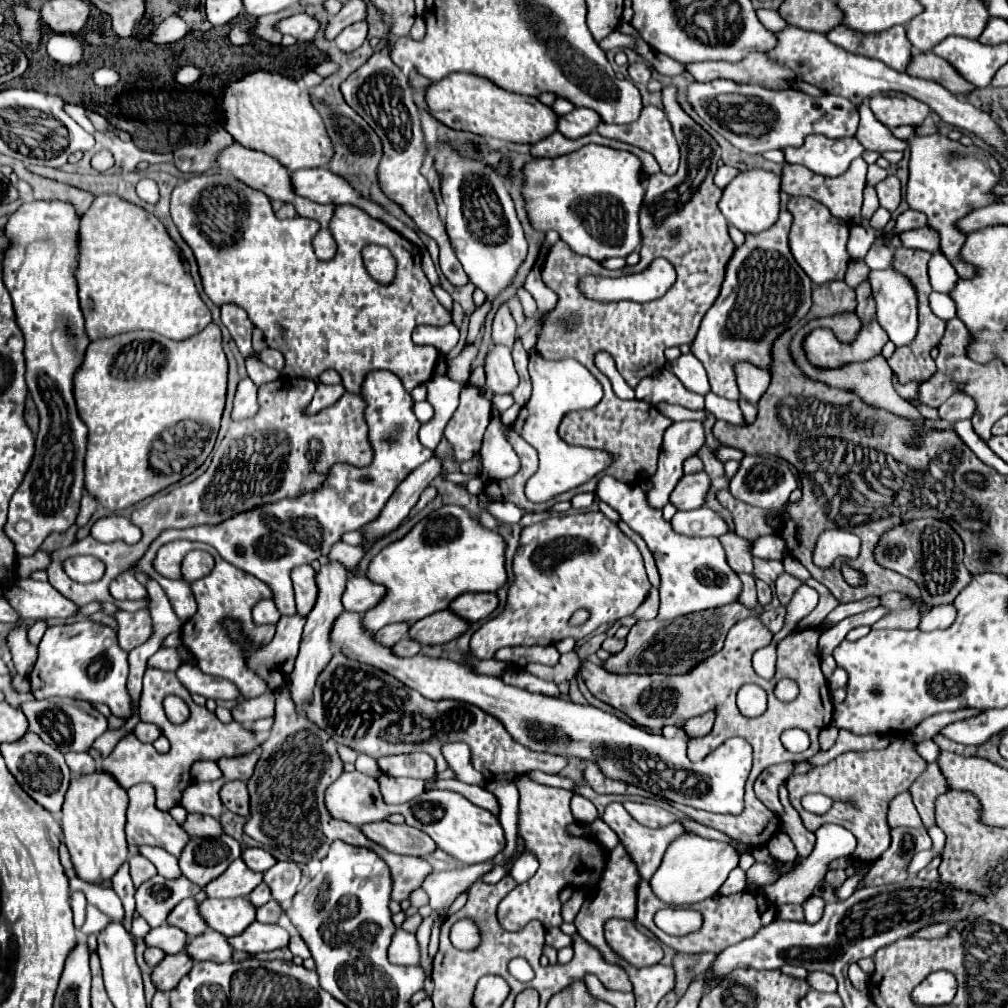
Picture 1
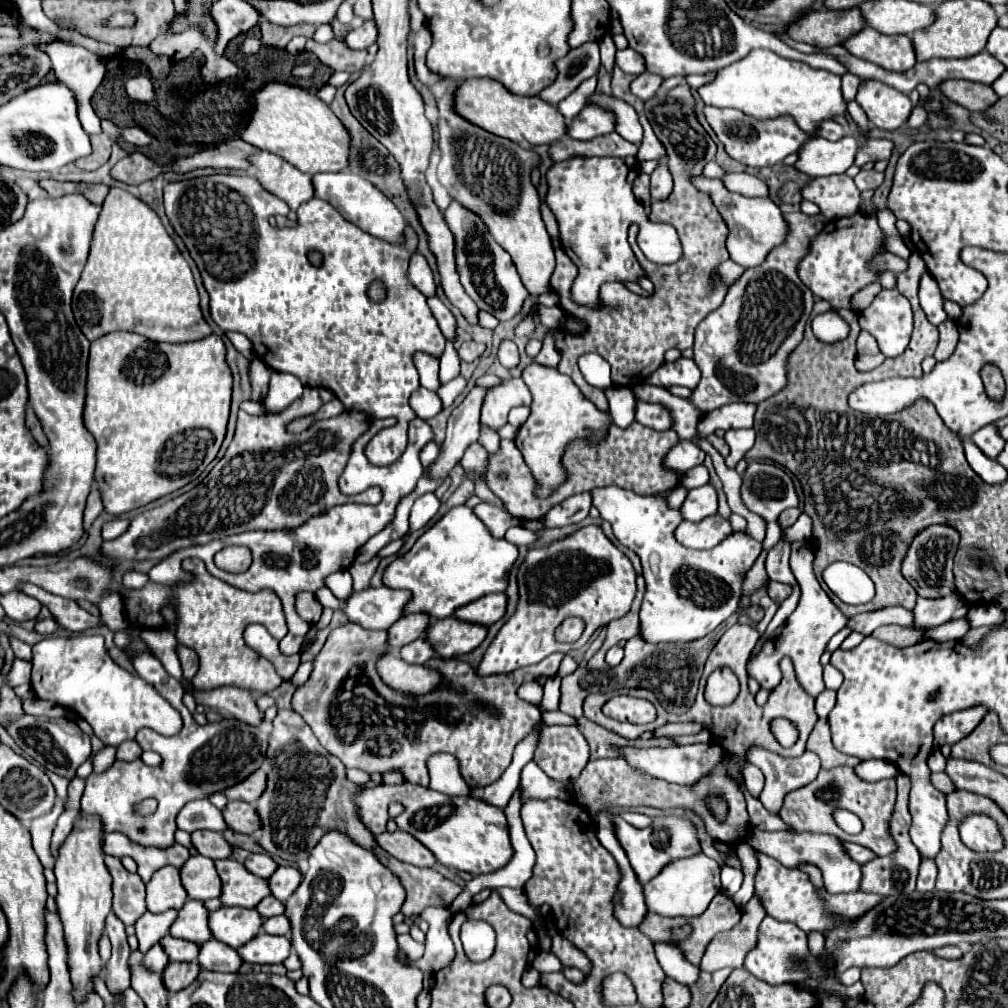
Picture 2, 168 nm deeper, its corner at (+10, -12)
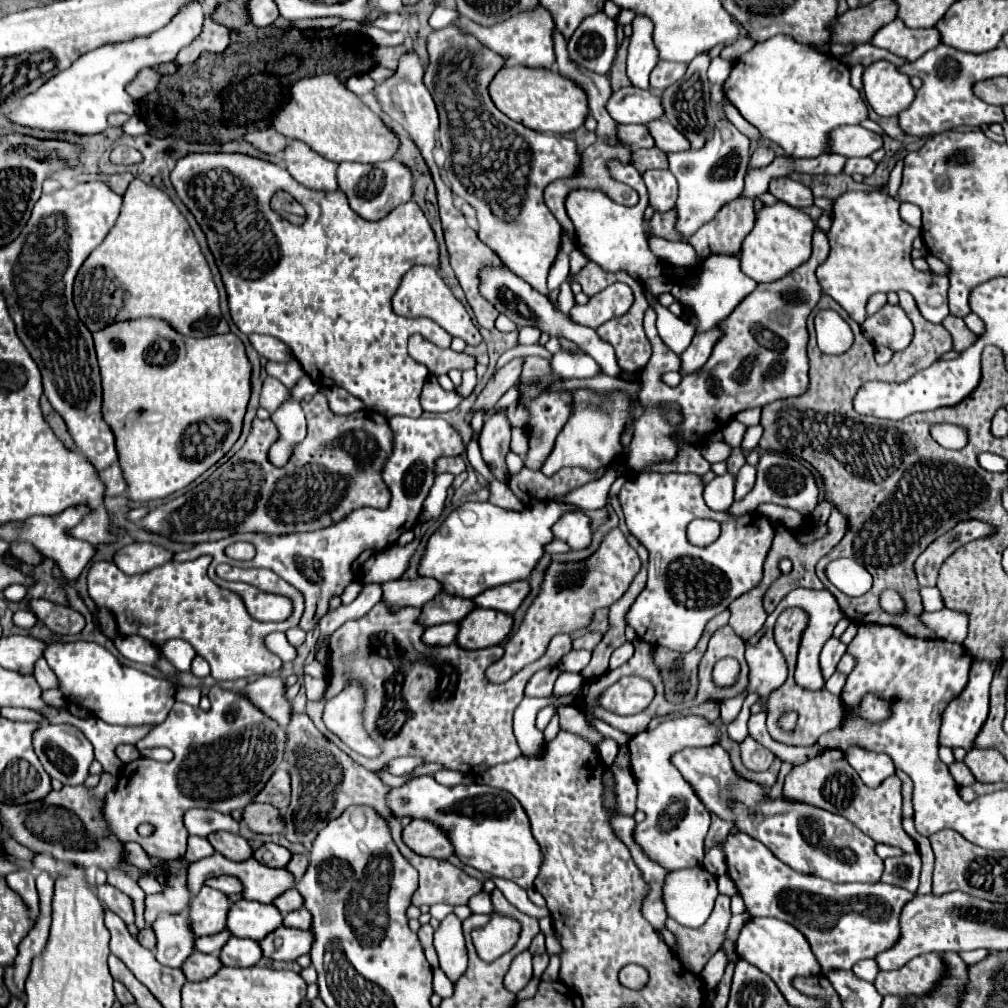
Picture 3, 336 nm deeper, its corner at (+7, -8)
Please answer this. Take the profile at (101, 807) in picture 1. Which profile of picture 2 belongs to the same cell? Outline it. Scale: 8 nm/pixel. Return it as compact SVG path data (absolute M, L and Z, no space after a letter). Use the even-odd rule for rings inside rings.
M93 816L77 818L73 832L67 836L63 846L59 848L59 856L55 860L55 878L57 878L57 912L63 924L63 934L67 942L67 962L71 972L71 996L75 1004L85 1002L89 994L95 992L93 978L101 974L103 962L99 956L99 938L103 936L105 918L111 912L111 874L103 862L101 850L101 822Z

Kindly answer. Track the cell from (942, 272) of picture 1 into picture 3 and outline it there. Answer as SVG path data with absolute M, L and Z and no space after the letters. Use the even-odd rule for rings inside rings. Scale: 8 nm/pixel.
M972 312L966 314L966 316L964 316L964 322L966 322L966 326L968 326L976 336L980 336L980 334L984 332L984 322L982 322L976 314L972 314Z

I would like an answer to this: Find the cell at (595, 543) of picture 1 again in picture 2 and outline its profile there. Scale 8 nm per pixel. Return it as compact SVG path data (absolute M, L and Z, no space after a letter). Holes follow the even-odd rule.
M585 526L561 542L555 542L555 544L545 546L545 548L531 548L527 554L527 560L519 566L519 574L517 574L517 580L519 580L517 612L505 622L505 626L499 630L499 634L495 636L491 646L487 648L481 664L477 666L477 674L479 676L509 674L517 668L537 664L553 652L565 652L567 654L571 650L583 648L597 628L607 626L611 620L621 618L629 612L631 602L635 598L635 576L637 574L635 574L629 558L603 534L601 526ZM571 616L577 616L585 622L583 638L569 642L569 644L557 642L553 636L555 628L565 618L571 618Z

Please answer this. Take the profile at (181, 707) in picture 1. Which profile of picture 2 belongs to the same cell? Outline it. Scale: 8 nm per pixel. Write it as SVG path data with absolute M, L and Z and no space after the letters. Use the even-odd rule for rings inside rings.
M103 636L45 638L37 642L33 646L31 684L37 698L71 708L85 718L107 746L133 740L141 728L153 728L163 736L175 736L181 730L179 712L151 684L115 664L103 646Z

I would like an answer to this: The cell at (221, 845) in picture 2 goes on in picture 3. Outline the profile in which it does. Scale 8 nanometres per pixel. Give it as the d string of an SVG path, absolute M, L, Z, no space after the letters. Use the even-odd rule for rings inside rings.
M214 832L208 836L208 842L212 844L212 848L216 852L220 852L222 856L230 858L230 860L244 860L252 856L252 850L248 846L248 842L232 832Z

